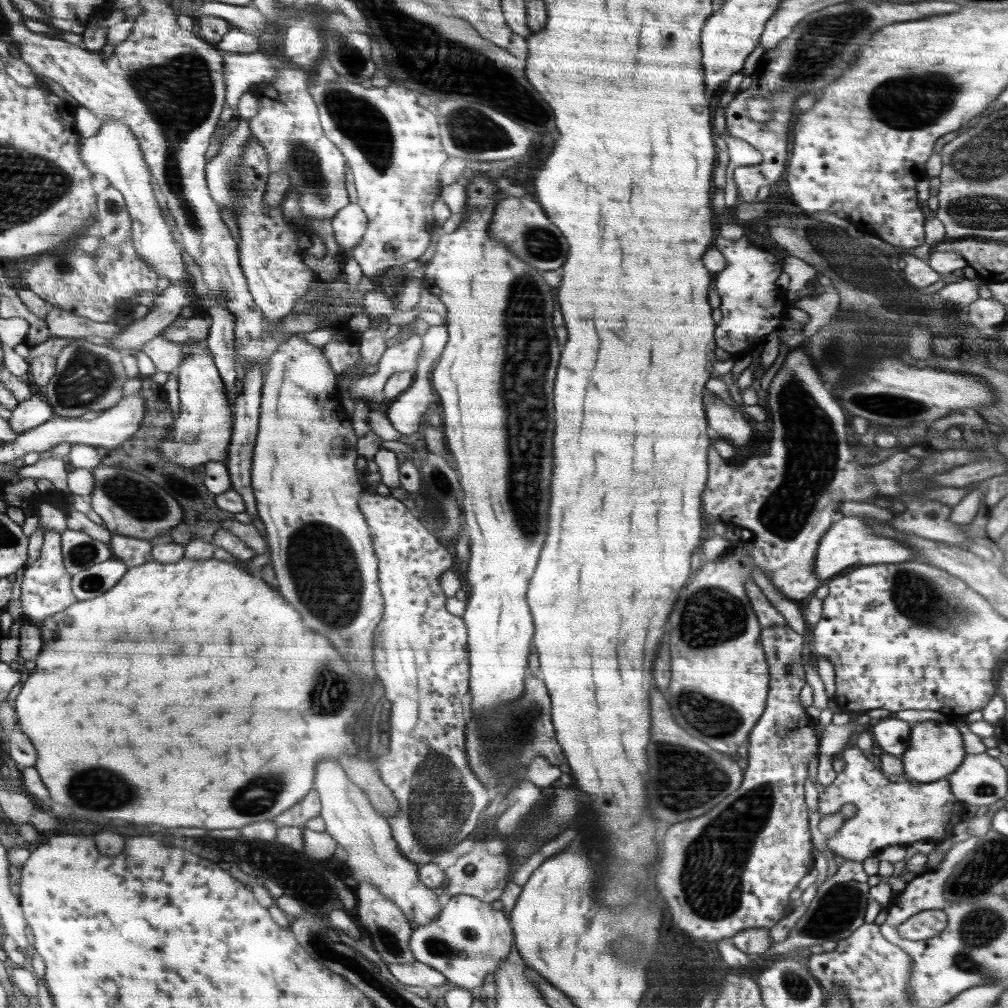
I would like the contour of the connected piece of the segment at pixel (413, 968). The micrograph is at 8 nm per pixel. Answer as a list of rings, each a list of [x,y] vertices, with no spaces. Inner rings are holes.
[[[414,961],[414,963],[406,964],[389,963],[388,968],[396,980],[402,984],[423,986],[429,989],[447,983],[447,978],[442,971],[438,971],[423,962]]]

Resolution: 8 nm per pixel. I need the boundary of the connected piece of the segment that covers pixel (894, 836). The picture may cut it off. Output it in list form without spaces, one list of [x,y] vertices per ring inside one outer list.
[[[848,746],[842,752],[842,759],[844,769],[838,772],[832,784],[825,787],[818,799],[818,811],[822,816],[840,812],[844,804],[854,804],[857,808],[852,818],[844,819],[836,835],[826,840],[829,850],[836,856],[863,862],[887,846],[906,846],[918,840],[937,843],[953,834],[956,824],[971,817],[968,806],[952,795],[948,778],[930,783],[912,780],[890,782],[858,747]]]

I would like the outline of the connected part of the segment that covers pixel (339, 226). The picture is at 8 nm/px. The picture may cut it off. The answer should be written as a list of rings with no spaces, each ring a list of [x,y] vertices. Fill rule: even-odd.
[[[348,204],[339,215],[331,219],[335,239],[342,249],[354,248],[362,239],[367,224],[368,218],[358,204]]]

